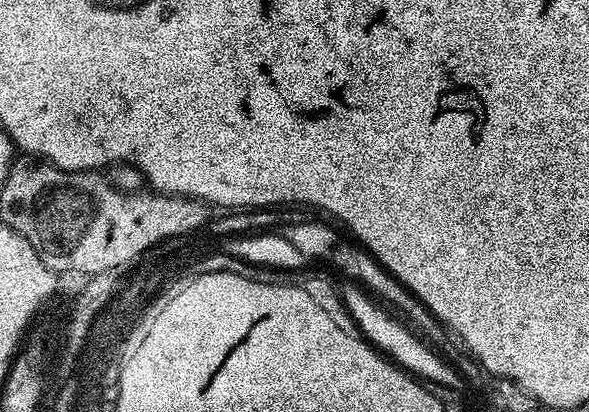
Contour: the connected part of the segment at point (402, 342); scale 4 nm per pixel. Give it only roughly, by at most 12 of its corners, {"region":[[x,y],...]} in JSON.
{"region":[[354,282],[341,302],[375,349],[427,383],[461,376]]}

